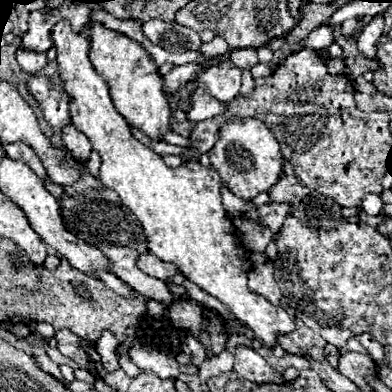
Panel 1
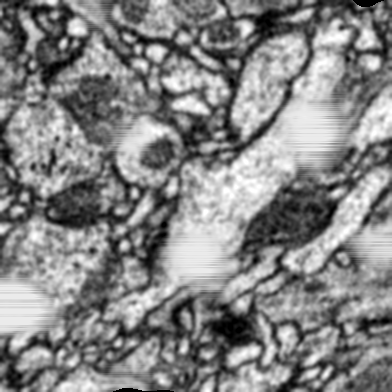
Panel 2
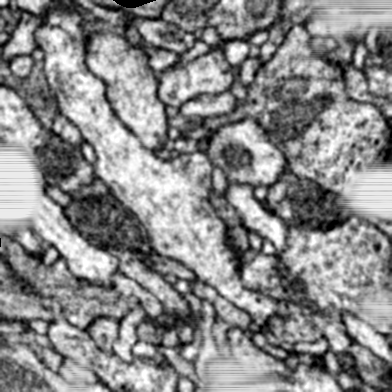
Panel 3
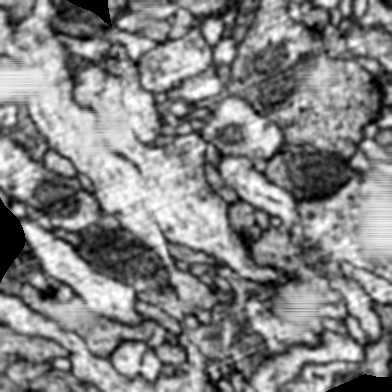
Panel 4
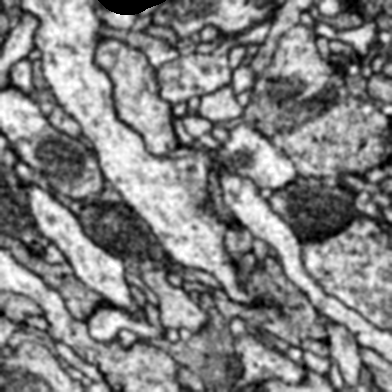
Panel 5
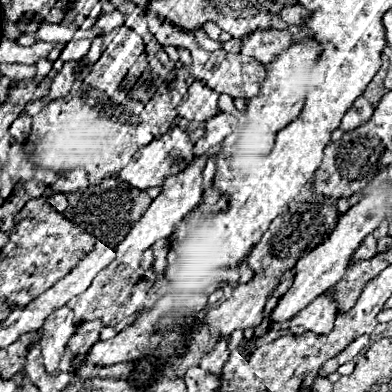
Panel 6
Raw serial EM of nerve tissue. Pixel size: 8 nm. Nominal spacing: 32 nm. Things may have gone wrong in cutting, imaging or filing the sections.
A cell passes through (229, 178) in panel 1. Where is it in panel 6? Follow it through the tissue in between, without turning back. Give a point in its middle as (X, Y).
(150, 166)

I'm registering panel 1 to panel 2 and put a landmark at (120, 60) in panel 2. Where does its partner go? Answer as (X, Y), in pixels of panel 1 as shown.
(281, 67)

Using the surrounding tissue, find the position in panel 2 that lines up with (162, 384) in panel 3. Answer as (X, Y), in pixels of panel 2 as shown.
(229, 384)

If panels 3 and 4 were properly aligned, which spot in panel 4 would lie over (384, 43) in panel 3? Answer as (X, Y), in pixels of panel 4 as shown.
(357, 0)

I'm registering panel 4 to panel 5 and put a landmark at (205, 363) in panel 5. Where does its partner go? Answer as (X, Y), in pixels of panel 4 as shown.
(228, 343)

